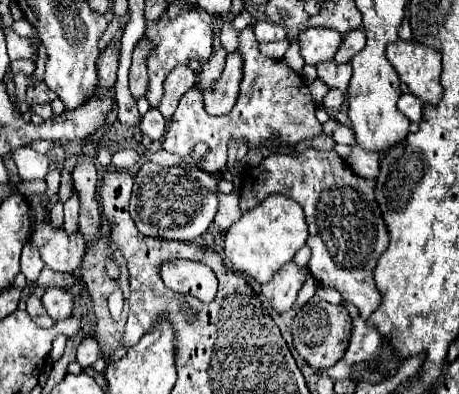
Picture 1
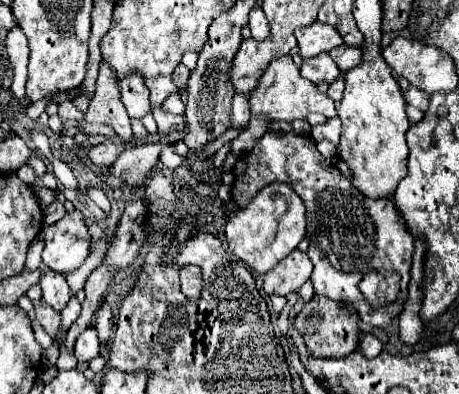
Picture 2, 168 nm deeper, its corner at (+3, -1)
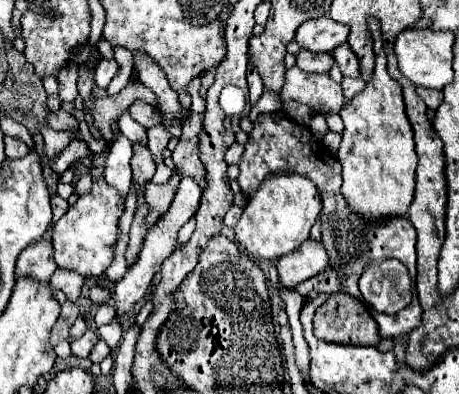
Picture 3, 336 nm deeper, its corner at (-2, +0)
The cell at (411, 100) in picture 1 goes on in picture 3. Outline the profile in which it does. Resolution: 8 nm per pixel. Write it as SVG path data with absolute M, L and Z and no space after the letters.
M417 87L417 93L419 93L419 97L425 101L425 105L429 109L437 109L441 105L441 99L443 99L441 91L431 91L427 87Z

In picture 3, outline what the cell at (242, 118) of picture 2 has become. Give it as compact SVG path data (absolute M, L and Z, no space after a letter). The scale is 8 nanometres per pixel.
M249 65L249 69L247 69L247 81L249 81L249 103L253 107L257 103L257 99L261 97L261 93L263 93L261 77L259 77L259 73L255 73L253 65Z

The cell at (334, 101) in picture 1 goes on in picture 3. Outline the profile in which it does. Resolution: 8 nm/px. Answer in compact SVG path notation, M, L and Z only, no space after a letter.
M343 77L341 87L343 87L343 95L345 95L345 99L351 99L355 93L361 93L361 91L365 89L365 81L363 81L361 77L357 77L357 79Z

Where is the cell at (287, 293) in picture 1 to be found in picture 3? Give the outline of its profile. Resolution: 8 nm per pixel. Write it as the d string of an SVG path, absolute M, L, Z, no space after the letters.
M307 239L299 249L283 255L277 261L279 281L287 289L295 289L299 283L315 277L329 265L329 257L321 241Z

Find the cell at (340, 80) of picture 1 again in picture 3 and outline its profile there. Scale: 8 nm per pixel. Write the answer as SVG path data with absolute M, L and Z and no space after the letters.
M305 49L297 53L297 67L301 67L307 73L329 73L333 65L335 59L331 53L311 53Z

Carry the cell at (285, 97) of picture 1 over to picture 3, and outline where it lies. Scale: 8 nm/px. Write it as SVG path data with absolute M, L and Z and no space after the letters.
M297 65L285 71L285 85L279 91L281 103L297 101L307 105L311 111L339 113L343 107L341 85L335 83L327 73L315 75L305 73Z

